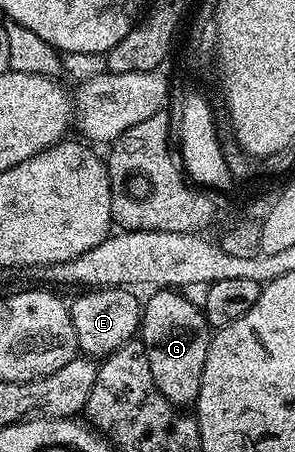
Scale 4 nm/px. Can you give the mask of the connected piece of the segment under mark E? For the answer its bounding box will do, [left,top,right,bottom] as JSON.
[70,287,142,358]

